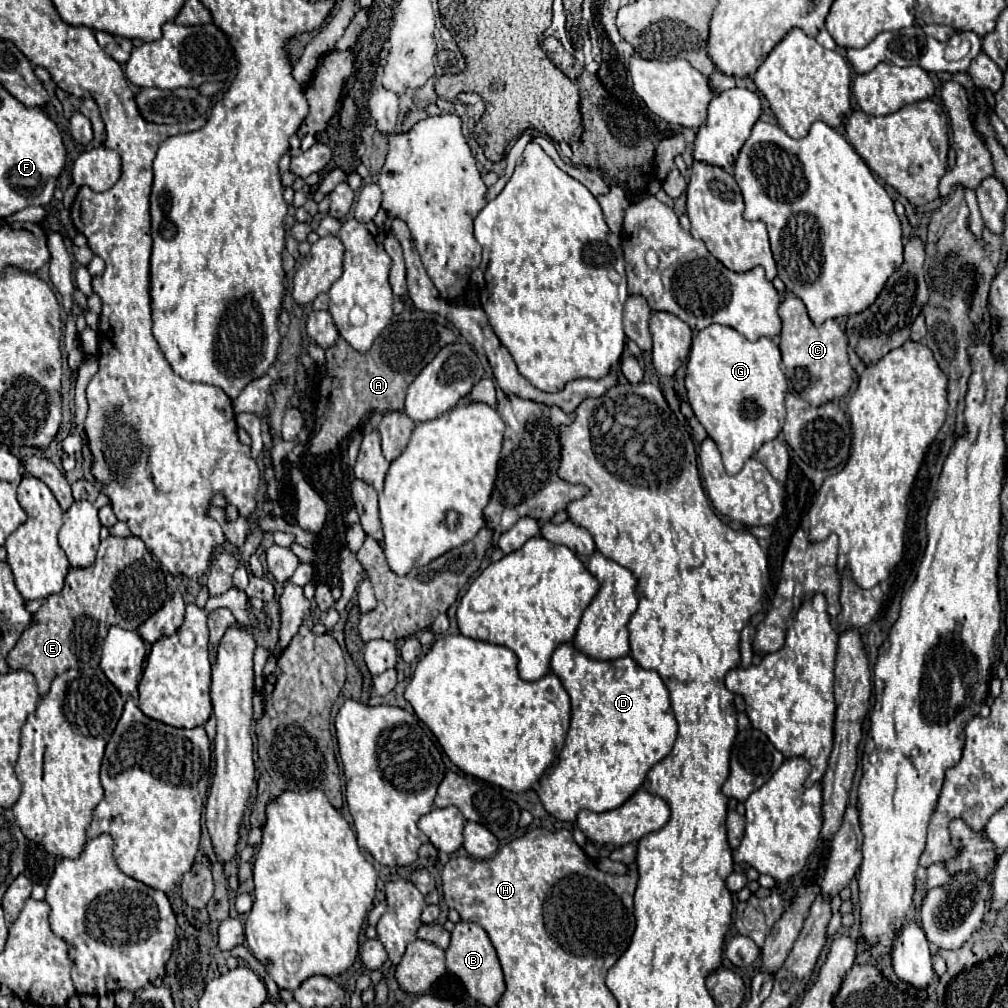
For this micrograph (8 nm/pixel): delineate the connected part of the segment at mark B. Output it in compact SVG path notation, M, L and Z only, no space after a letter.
M470 921L456 923L456 927L452 931L450 947L446 949L446 967L450 973L460 977L468 995L474 997L478 1003L484 1003L488 1007L496 1005L504 993L504 979L502 979L500 961L496 957L496 951L492 947L486 931L476 923L470 923Z

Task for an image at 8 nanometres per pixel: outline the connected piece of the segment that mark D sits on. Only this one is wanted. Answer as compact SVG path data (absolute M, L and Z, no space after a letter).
M564 643L554 651L550 667L572 699L572 721L564 749L540 777L538 797L544 809L558 821L576 823L576 815L582 809L602 813L624 805L638 791L648 769L672 751L678 725L670 709L668 689L660 675L656 671L642 669L630 655L614 661L594 661L580 653L574 645Z

